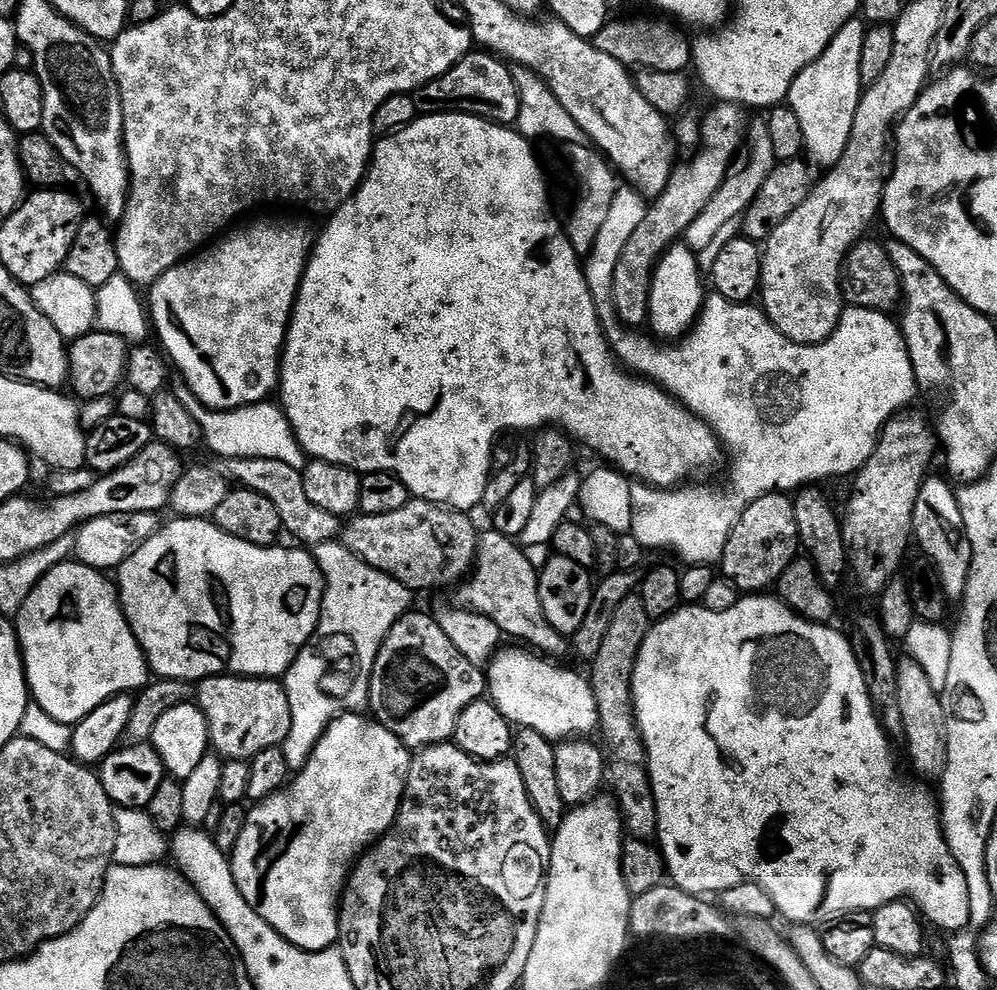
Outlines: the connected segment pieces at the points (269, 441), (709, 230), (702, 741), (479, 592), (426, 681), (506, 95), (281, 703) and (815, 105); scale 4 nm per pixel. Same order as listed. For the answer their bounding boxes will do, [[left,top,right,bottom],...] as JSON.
[[170,379,306,469],[682,119,777,254],[632,594,970,934],[455,530,570,658],[368,611,486,750],[411,50,519,125],[194,676,290,761],[787,19,868,170]]

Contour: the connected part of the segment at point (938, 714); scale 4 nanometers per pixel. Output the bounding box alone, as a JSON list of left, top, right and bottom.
[896,658,948,782]

